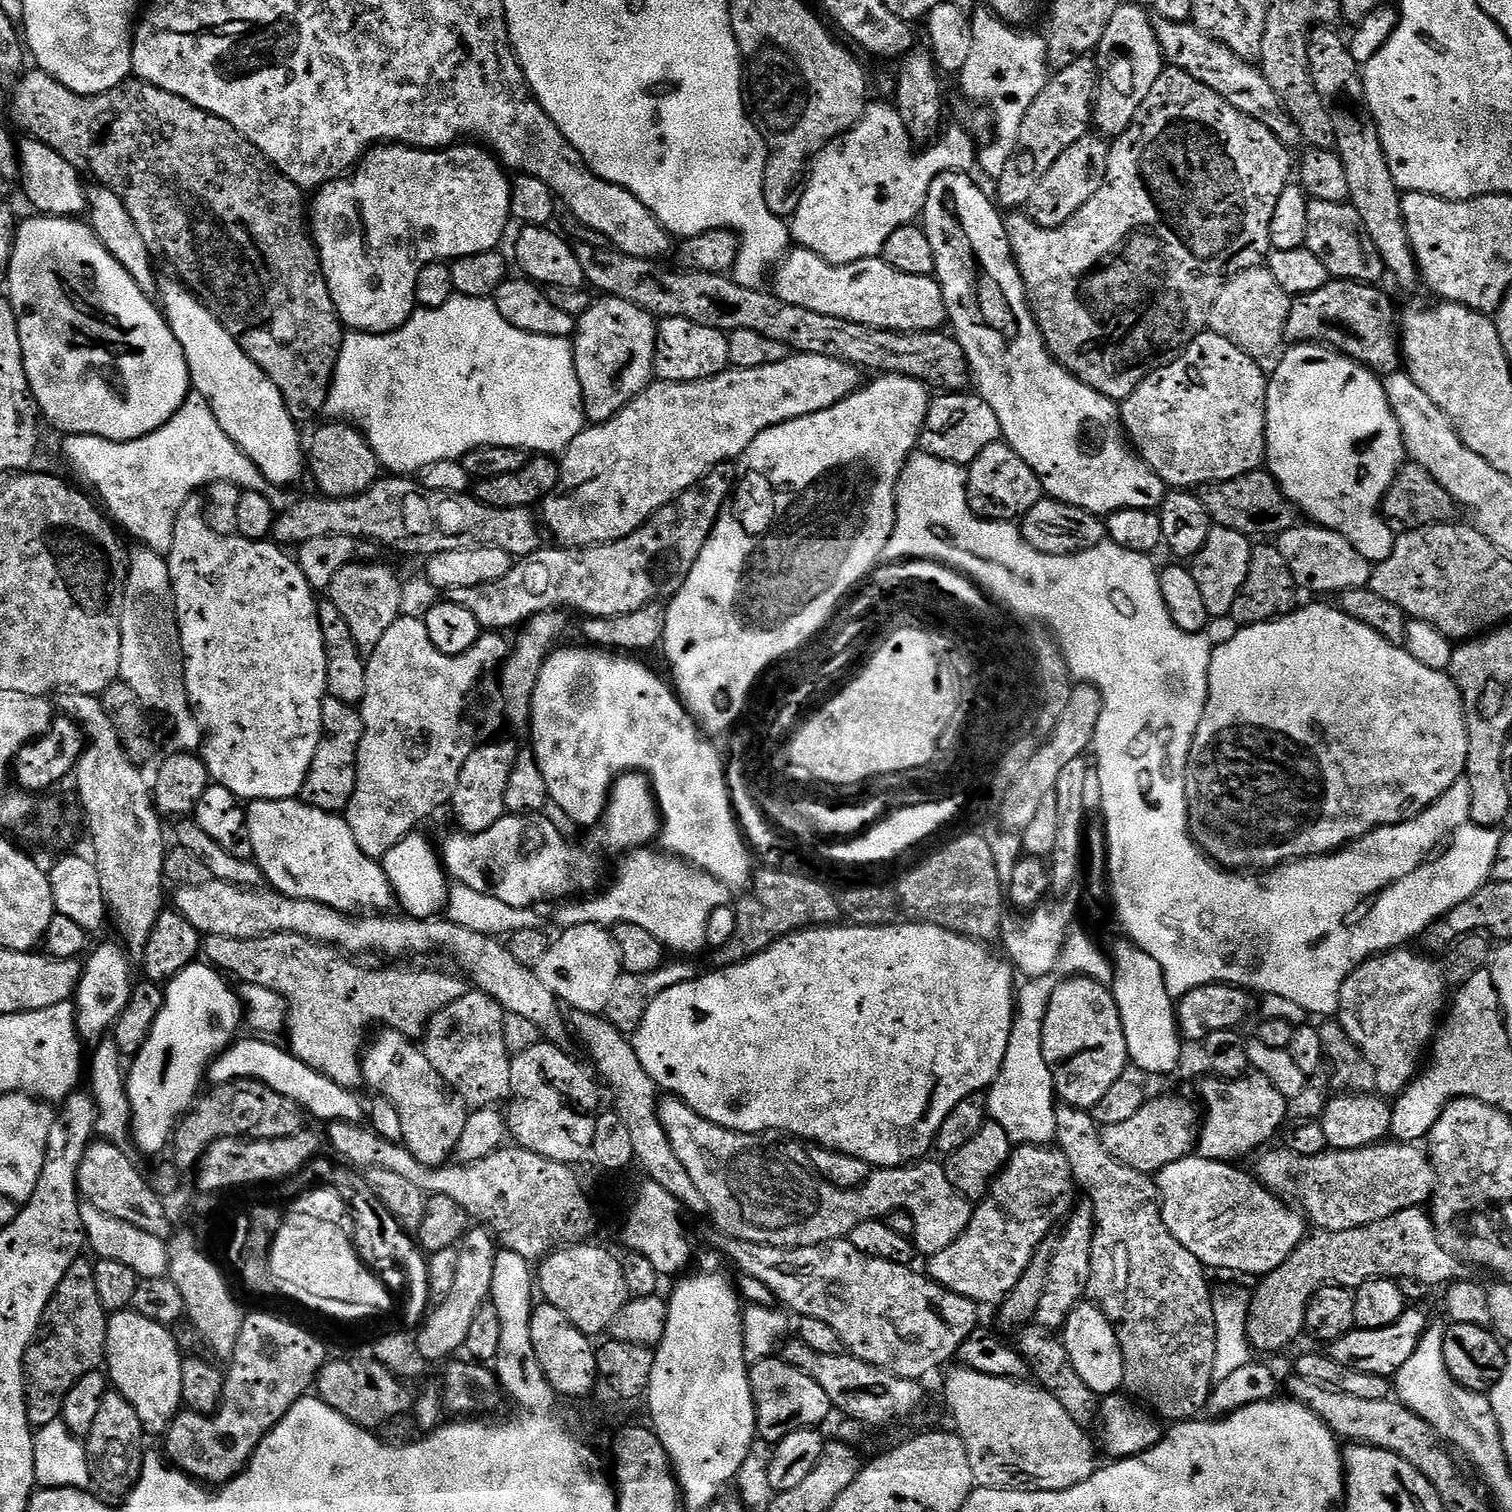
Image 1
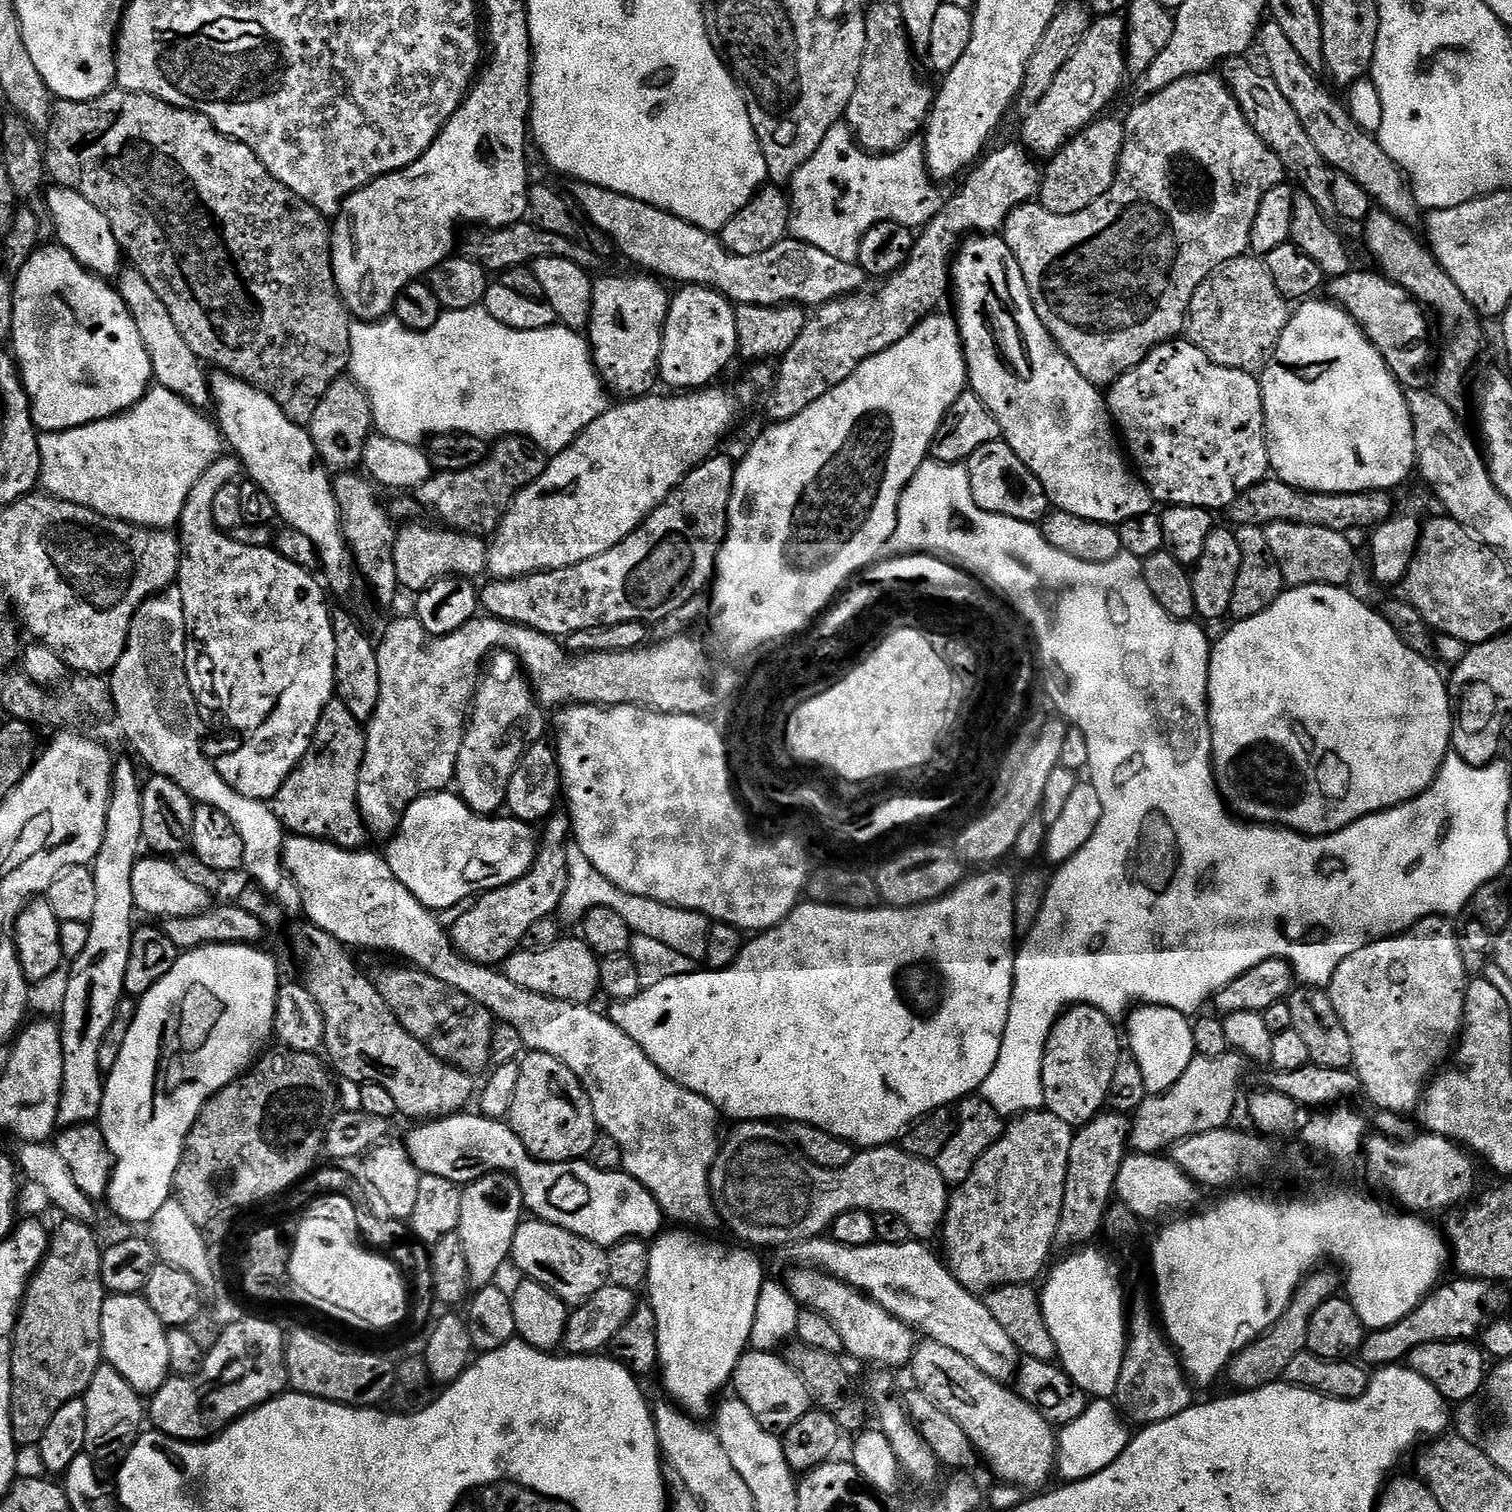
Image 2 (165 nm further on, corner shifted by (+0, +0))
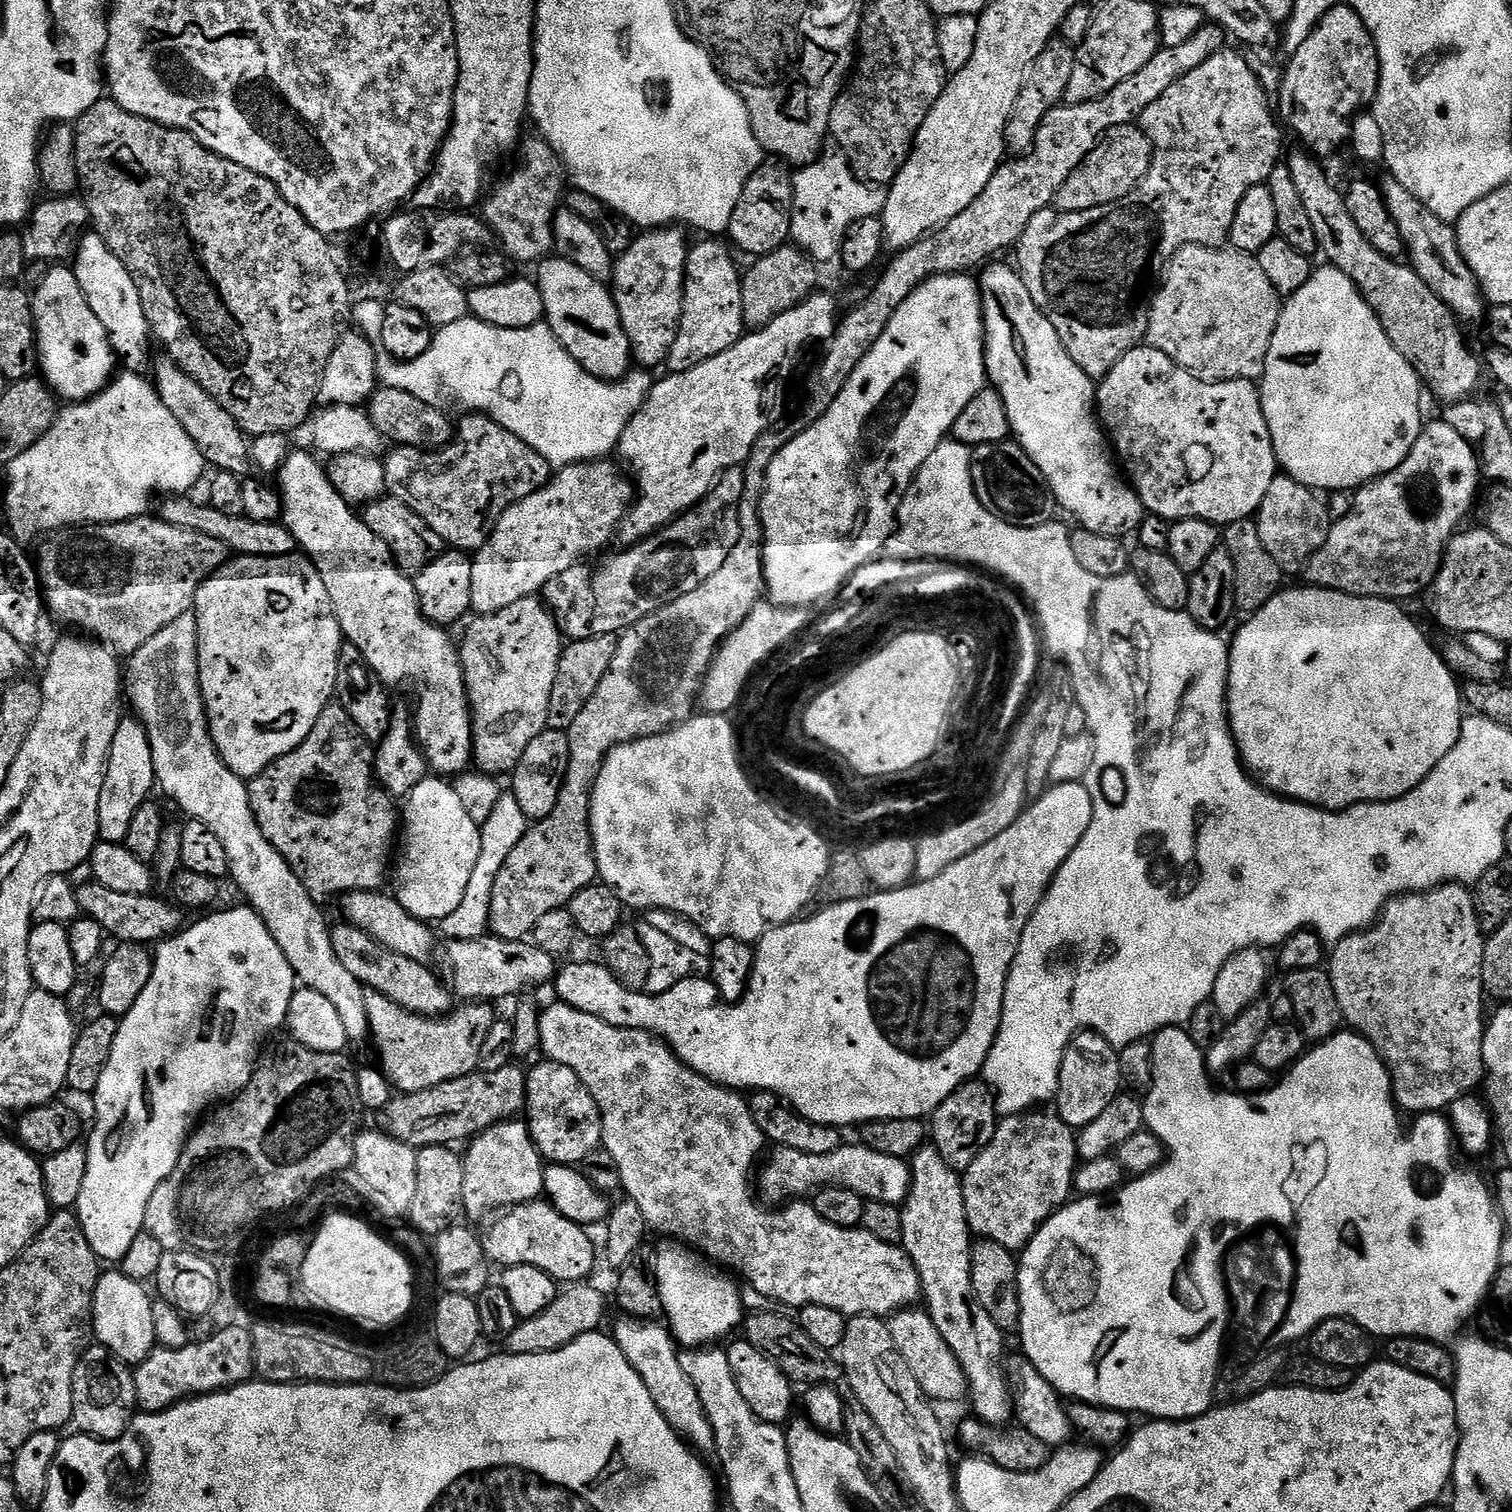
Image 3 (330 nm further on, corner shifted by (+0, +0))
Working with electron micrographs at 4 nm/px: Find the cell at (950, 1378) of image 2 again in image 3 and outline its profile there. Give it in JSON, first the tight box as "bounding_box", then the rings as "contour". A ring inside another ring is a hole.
{"bounding_box":[888,1310,969,1400],"contour":[[[901,1310],[888,1320],[888,1329],[894,1338],[894,1346],[898,1346],[898,1354],[902,1354],[906,1366],[910,1366],[914,1378],[918,1378],[918,1386],[922,1386],[929,1400],[960,1400],[969,1395],[968,1379],[964,1376],[962,1366],[954,1350],[946,1346],[946,1338],[938,1334],[938,1326],[934,1326],[927,1311]]]}

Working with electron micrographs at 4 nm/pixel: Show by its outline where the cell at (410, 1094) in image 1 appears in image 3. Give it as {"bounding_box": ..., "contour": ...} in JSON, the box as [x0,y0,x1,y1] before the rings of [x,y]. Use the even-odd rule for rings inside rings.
{"bounding_box":[366,991,498,1093],"contour":[[[366,991],[368,1030],[371,1039],[376,1039],[376,1052],[380,1055],[378,1064],[397,1093],[430,1090],[430,1086],[442,1086],[442,1082],[468,1076],[479,1069],[482,1046],[485,1045],[490,1028],[498,1021],[498,1014],[492,1009],[495,1007],[488,1002],[468,1002],[460,1007],[439,1018],[419,1016],[398,1006],[398,1002],[390,1002],[386,994]]]}

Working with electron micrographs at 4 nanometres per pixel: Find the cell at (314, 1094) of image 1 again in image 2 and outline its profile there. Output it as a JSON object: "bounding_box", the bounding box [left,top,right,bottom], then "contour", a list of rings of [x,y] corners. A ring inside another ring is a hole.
{"bounding_box":[402,1110,662,1250],"contour":[[[465,1110],[457,1112],[455,1116],[441,1116],[438,1120],[419,1123],[413,1127],[416,1129],[408,1137],[403,1137],[402,1143],[421,1174],[438,1174],[438,1178],[450,1178],[450,1182],[463,1186],[472,1184],[491,1172],[506,1172],[520,1183],[525,1209],[535,1219],[562,1226],[562,1230],[570,1230],[605,1250],[623,1240],[648,1242],[660,1235],[662,1213],[654,1194],[650,1194],[650,1190],[646,1190],[642,1182],[638,1182],[627,1172],[598,1170],[593,1164],[588,1163],[587,1159],[567,1160],[557,1164],[536,1160],[526,1150],[522,1138],[514,1134],[511,1124],[503,1119],[492,1119],[481,1114],[471,1116],[470,1113],[471,1111]]]}

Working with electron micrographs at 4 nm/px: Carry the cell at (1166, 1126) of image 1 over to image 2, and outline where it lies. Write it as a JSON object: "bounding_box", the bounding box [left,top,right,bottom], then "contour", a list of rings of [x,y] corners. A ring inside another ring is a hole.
{"bounding_box":[1128,1050,1246,1155],"contour":[[[1230,1050],[1226,1054],[1218,1054],[1218,1058],[1197,1054],[1190,1066],[1186,1066],[1186,1074],[1182,1074],[1182,1078],[1178,1078],[1170,1090],[1149,1094],[1131,1117],[1132,1133],[1128,1135],[1131,1151],[1142,1155],[1164,1154],[1182,1142],[1182,1138],[1227,1127],[1240,1100],[1244,1067],[1246,1061],[1239,1052]]]}

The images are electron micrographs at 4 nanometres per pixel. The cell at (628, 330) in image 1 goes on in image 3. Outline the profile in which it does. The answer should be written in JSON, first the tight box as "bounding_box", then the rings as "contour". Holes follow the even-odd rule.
{"bounding_box":[610,226,690,370],"contour":[[[680,226],[645,231],[633,239],[630,250],[614,260],[610,291],[632,347],[632,359],[644,370],[667,365],[670,346],[678,338],[690,247],[689,241],[684,241],[684,232]]]}

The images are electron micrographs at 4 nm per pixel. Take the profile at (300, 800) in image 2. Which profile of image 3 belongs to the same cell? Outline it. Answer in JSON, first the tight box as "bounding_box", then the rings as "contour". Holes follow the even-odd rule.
{"bounding_box":[248,702,398,902],"contour":[[[339,702],[328,704],[326,710],[322,710],[322,714],[318,714],[318,722],[314,722],[314,730],[310,730],[308,737],[302,742],[302,746],[298,746],[294,750],[290,750],[290,754],[278,758],[278,762],[266,766],[266,770],[262,770],[262,774],[258,774],[251,780],[248,784],[248,797],[250,806],[254,810],[254,818],[262,830],[266,842],[270,842],[270,846],[274,846],[274,850],[278,850],[278,854],[282,854],[282,858],[286,858],[290,870],[294,870],[294,874],[298,874],[302,886],[306,886],[306,890],[312,895],[313,900],[325,902],[324,900],[332,900],[335,896],[343,898],[350,892],[378,892],[385,887],[383,884],[387,880],[389,883],[390,865],[394,860],[392,843],[395,840],[397,843],[398,840],[398,808],[392,805],[395,804],[393,797],[389,796],[376,782],[373,745],[368,743],[362,730],[358,730],[358,726],[354,726],[354,718],[350,718],[350,714],[346,714],[346,710]]]}

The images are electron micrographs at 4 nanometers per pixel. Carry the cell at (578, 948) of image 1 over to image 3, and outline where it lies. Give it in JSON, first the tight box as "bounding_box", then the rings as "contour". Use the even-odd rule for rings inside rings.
{"bounding_box":[444,934,558,1002],"contour":[[[485,934],[473,940],[448,940],[448,949],[444,952],[444,960],[448,963],[448,976],[452,979],[450,988],[464,1002],[497,1002],[523,990],[527,984],[544,984],[553,979],[558,971],[557,961],[541,948],[524,940],[503,940],[491,934]]]}

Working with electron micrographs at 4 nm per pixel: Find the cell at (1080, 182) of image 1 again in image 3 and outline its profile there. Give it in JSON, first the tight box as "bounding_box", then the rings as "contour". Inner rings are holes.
{"bounding_box":[1056,123,1153,211],"contour":[[[1135,123],[1114,126],[1100,137],[1094,150],[1086,154],[1082,166],[1066,178],[1066,186],[1062,186],[1056,195],[1056,211],[1094,210],[1094,206],[1110,206],[1126,198],[1142,182],[1142,178],[1146,178],[1153,155],[1150,138]]]}

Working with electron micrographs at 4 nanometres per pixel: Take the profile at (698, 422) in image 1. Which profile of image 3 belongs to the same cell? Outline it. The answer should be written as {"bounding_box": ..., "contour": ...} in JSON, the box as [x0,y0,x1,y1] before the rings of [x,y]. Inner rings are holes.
{"bounding_box":[470,458,634,616],"contour":[[[605,458],[587,464],[569,464],[567,468],[559,469],[545,488],[505,510],[490,538],[475,553],[472,561],[470,598],[473,613],[482,616],[494,614],[506,610],[510,602],[537,595],[554,577],[562,574],[562,570],[570,570],[570,566],[585,559],[583,556],[598,551],[611,536],[613,539],[617,535],[621,522],[634,503],[634,484],[631,479],[624,480],[621,465],[612,462]]]}

